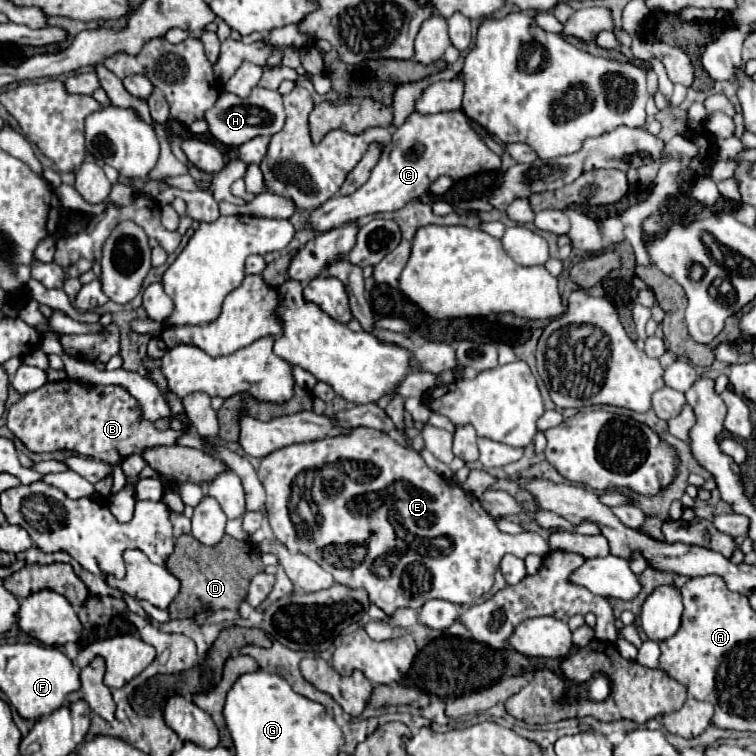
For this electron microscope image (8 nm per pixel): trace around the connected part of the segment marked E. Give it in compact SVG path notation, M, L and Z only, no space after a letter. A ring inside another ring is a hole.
M358 429L348 437L330 437L330 439L322 439L322 441L284 447L284 449L280 449L280 451L276 451L276 453L262 459L262 463L258 467L258 477L260 477L260 481L266 489L266 511L268 511L268 521L270 521L270 527L274 531L274 537L288 551L304 553L306 557L316 561L320 567L324 567L328 573L332 573L338 583L342 583L346 587L366 589L368 595L370 595L370 601L374 605L378 605L380 609L384 609L388 615L394 613L394 609L398 609L398 607L420 609L430 599L446 599L446 601L456 603L456 605L472 603L474 599L478 599L478 597L482 597L484 593L490 591L490 587L494 583L494 573L498 569L498 563L500 563L502 555L516 553L520 559L524 559L528 553L544 557L550 551L548 543L538 533L520 533L520 535L502 533L496 525L496 519L482 507L482 503L474 495L466 495L450 479L444 479L444 477L436 475L432 469L426 467L426 463L422 461L422 457L416 451L410 451L410 449L398 445L394 439L390 439L386 433L380 433L380 431ZM302 471L312 471L314 479L296 479L298 473L302 473Z

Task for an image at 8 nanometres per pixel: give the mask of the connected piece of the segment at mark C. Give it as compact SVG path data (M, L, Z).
M462 111L436 113L436 115L420 115L412 113L402 127L398 127L392 135L392 143L380 155L380 161L372 169L370 179L352 195L334 195L318 209L310 211L306 221L308 229L324 233L344 223L356 221L364 215L380 213L380 211L396 211L406 203L418 199L428 191L428 187L442 175L464 179L476 175L480 171L498 171L500 157L490 151L484 139L476 133L476 129L468 123L468 117Z

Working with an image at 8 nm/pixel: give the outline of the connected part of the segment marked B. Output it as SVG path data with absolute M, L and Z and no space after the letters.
M74 379L46 383L40 389L22 395L22 399L16 405L12 405L8 411L8 429L34 453L68 449L68 451L76 451L78 455L94 457L94 459L100 459L110 465L116 465L116 463L124 461L128 455L142 453L150 447L174 445L176 439L180 435L184 435L184 431L156 429L154 423L150 423L142 417L138 401L132 395L128 395L126 389L122 389L118 385L96 385L94 389L86 389L82 383L78 383Z

